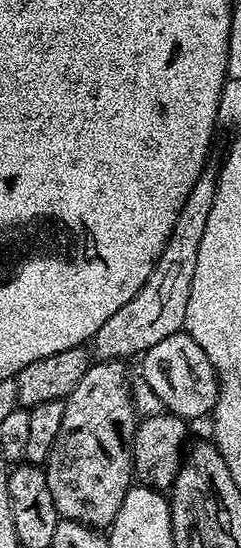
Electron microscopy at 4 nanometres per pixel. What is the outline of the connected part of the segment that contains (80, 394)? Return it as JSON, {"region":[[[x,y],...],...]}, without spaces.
{"region":[[[98,360],[80,378],[76,390],[67,396],[64,403],[64,418],[56,442],[46,459],[44,471],[48,478],[48,490],[52,490],[52,502],[56,502],[59,517],[72,522],[87,524],[90,528],[109,529],[120,514],[120,502],[132,487],[132,452],[122,441],[122,428],[133,429],[136,424],[131,381],[126,378],[127,365],[121,360]]]}

